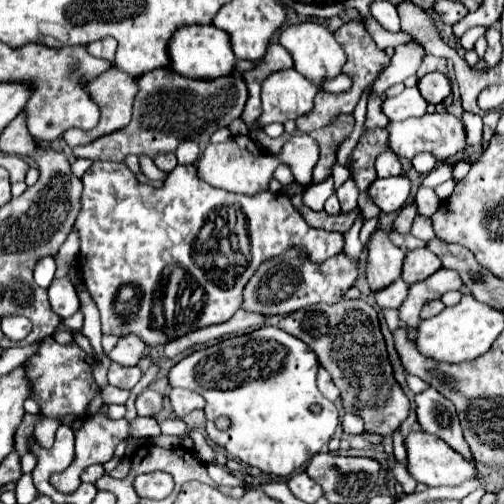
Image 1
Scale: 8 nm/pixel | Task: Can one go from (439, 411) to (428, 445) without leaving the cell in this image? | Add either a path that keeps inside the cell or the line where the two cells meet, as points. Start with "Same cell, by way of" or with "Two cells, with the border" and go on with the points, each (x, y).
Two cells, with the border (422, 430), (440, 437), (446, 444), (452, 446), (458, 454), (461, 454), (469, 461), (473, 461)

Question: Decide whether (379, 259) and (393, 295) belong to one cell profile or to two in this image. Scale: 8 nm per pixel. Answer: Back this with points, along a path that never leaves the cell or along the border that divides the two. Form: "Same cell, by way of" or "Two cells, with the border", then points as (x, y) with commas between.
Two cells, with the border (373, 292), (377, 292), (378, 290), (384, 290), (384, 288), (387, 285), (393, 284), (393, 281), (396, 281), (400, 278)

